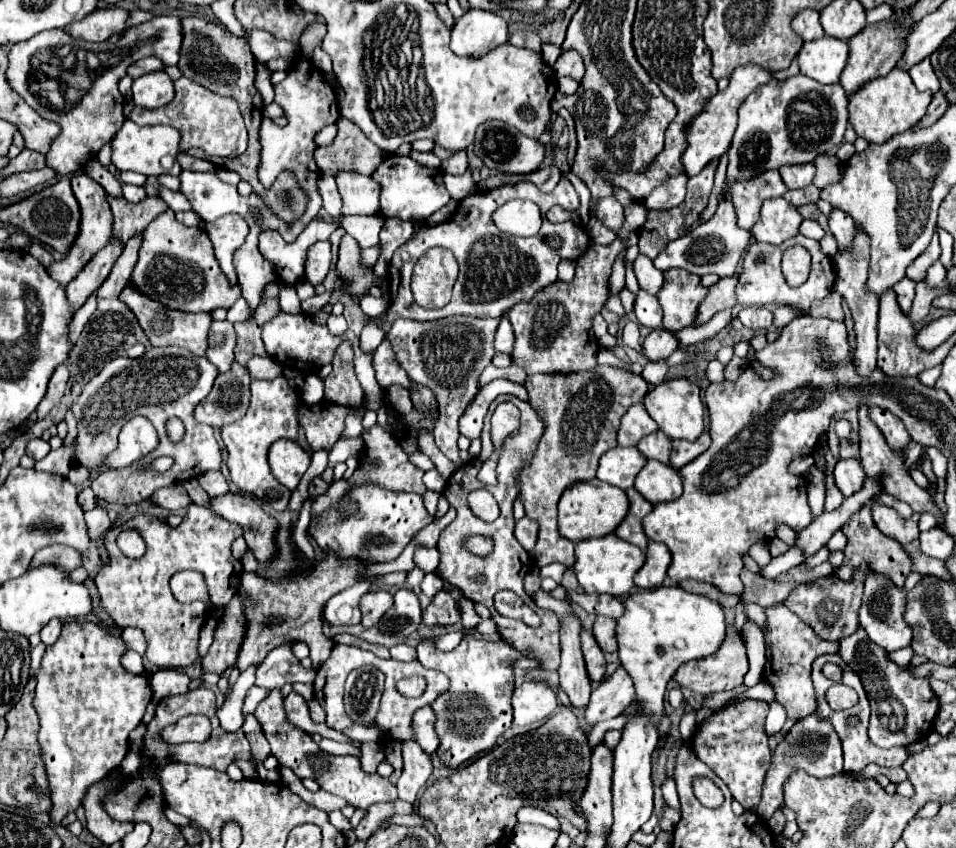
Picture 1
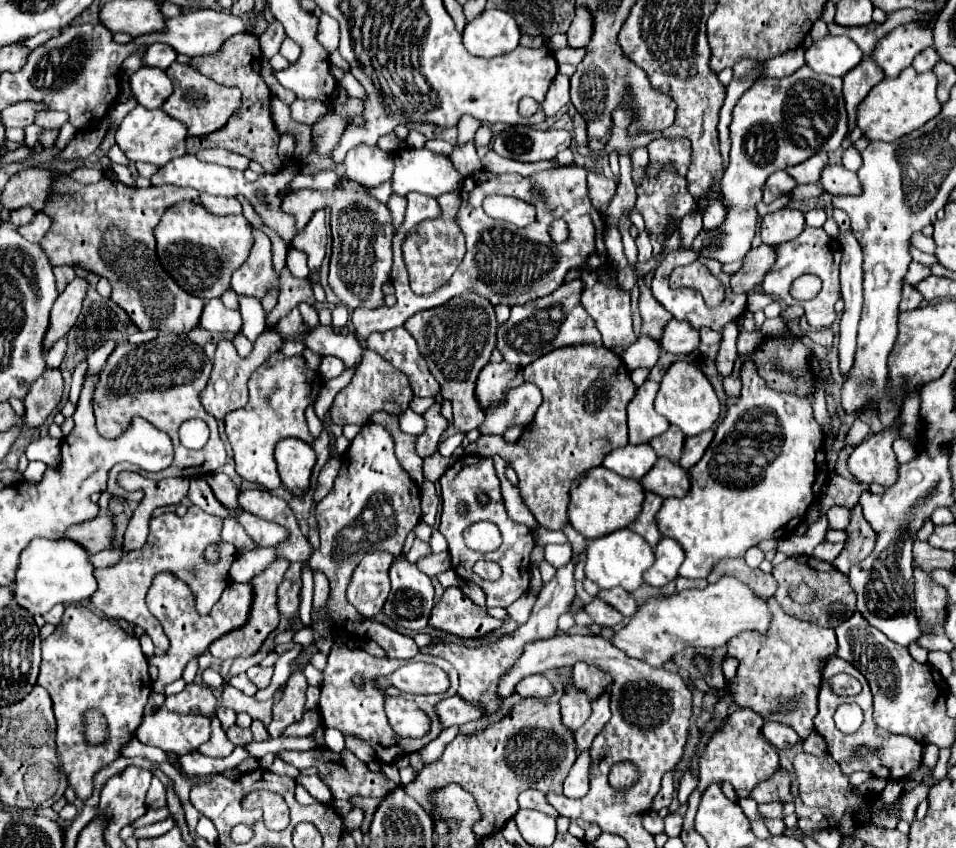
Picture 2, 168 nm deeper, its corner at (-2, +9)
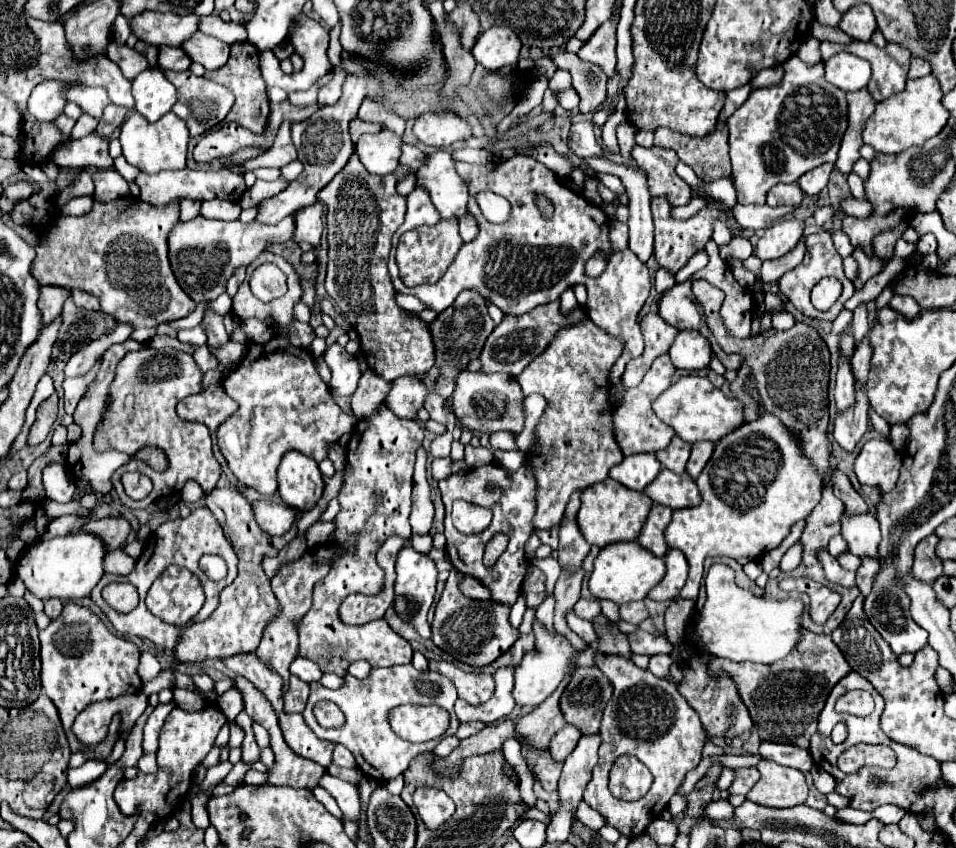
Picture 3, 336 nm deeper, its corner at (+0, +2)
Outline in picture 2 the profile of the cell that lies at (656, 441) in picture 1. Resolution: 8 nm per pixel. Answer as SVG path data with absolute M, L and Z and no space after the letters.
M670 425L668 431L664 431L662 435L654 437L654 439L650 439L650 445L656 451L656 455L658 457L666 457L670 461L678 461L680 459L682 443L684 443L684 433L676 425Z

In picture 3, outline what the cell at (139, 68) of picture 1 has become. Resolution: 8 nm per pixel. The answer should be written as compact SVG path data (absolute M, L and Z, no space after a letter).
M160 46L158 64L162 68L170 68L170 70L188 70L190 64L192 64L192 60L190 60L190 56L186 56L186 52L182 48Z

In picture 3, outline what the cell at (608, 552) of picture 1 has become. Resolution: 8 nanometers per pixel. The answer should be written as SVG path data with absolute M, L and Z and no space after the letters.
M616 542L600 550L594 572L590 576L590 592L598 600L612 600L616 604L626 604L634 600L644 600L648 592L660 584L666 576L666 562L656 558L652 552L642 548L638 542Z

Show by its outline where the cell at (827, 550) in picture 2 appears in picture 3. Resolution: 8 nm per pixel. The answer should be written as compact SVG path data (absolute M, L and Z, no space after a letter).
M846 552L844 556L840 556L838 562L840 562L840 566L842 566L844 570L852 570L852 572L856 572L856 570L860 568L860 558L854 556L854 554L850 554L850 552Z

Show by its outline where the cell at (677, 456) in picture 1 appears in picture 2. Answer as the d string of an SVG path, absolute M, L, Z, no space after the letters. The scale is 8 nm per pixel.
M712 429L704 431L704 433L700 433L700 435L694 435L694 437L686 437L686 439L684 439L682 457L680 457L680 461L678 461L680 467L690 469L694 463L698 463L700 457L704 455L706 447L710 445L712 437L714 437L714 431L712 431Z

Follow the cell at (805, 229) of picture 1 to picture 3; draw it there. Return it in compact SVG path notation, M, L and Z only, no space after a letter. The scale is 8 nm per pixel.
M832 204L816 208L816 212L814 212L814 220L816 220L816 224L818 224L818 226L822 226L826 220L830 220L830 218L834 216L834 212L836 212L836 208L834 208Z

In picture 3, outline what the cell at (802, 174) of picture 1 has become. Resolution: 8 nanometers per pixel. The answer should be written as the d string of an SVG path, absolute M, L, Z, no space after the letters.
M822 164L822 166L806 172L806 176L800 176L798 184L804 190L804 194L806 196L818 196L826 188L828 176L830 176L832 170L834 170L832 164Z

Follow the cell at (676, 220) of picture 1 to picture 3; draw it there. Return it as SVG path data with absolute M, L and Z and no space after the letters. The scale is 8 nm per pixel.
M636 144L632 148L632 160L640 168L646 168L648 188L652 196L668 196L672 206L686 206L690 202L690 188L676 174L675 168L679 158L672 150L660 146L644 148Z

